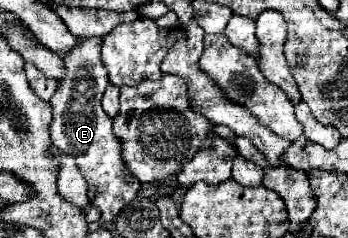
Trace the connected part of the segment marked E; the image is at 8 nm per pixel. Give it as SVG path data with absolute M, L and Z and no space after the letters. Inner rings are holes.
M83 38L75 50L59 56L67 74L59 80L59 90L51 98L53 106L53 122L51 122L51 140L65 154L73 156L83 178L89 184L89 200L93 206L101 210L101 218L111 222L123 206L127 206L137 192L141 190L141 182L133 180L121 160L121 144L117 142L111 118L101 108L101 98L105 88L109 86L107 70L101 62L101 38Z

